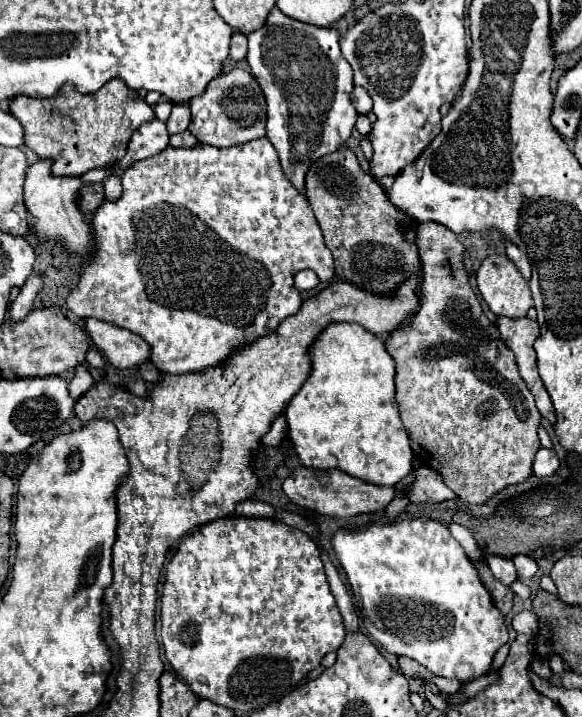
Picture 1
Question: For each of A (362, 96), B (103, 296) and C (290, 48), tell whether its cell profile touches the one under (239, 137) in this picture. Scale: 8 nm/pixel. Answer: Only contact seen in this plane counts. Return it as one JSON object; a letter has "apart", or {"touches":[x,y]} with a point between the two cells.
{"A":"apart","B":{"touches":[231,145]},"C":{"touches":[264,98]}}

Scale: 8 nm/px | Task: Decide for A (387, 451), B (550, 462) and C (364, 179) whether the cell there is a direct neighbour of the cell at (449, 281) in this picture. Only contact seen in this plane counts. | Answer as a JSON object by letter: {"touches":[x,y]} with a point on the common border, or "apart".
{"A":{"touches":[396,398]},"B":{"touches":[533,460]},"C":{"touches":[417,251]}}

